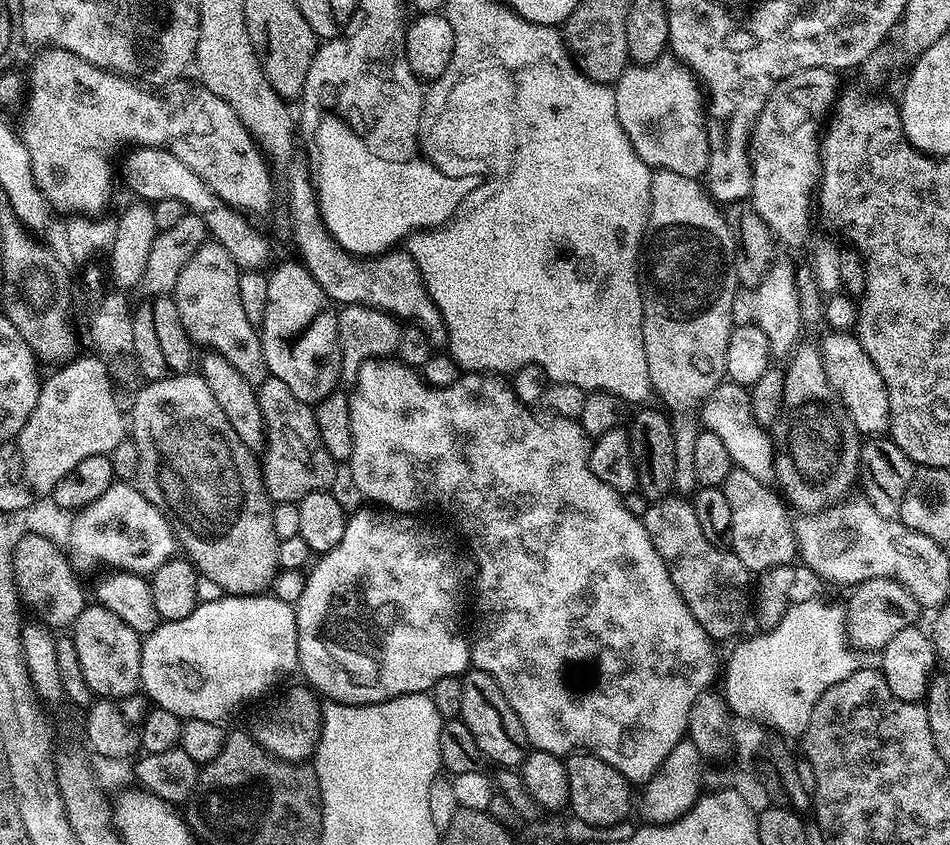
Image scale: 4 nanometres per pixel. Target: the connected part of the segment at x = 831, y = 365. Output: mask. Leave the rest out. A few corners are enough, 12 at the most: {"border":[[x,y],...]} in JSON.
{"border":[[855,335],[822,343],[830,386],[861,437],[888,432],[890,398]]}

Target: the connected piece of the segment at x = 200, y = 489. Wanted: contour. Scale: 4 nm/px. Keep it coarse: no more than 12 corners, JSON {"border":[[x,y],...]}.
{"border":[[198,374],[130,412],[134,484],[197,573],[255,596],[280,563],[257,453]]}

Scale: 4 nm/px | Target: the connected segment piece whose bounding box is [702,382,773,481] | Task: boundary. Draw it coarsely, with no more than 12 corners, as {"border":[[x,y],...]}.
{"border":[[725,382],[702,409],[735,467],[767,481],[772,437],[755,420],[749,389]]}

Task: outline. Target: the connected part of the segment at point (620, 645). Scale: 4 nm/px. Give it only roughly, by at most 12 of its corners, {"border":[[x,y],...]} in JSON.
{"border":[[367,360],[365,501],[456,519],[471,667],[643,786],[711,636],[590,437]]}

